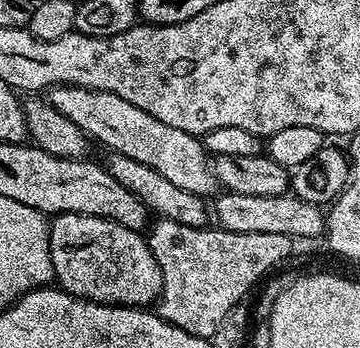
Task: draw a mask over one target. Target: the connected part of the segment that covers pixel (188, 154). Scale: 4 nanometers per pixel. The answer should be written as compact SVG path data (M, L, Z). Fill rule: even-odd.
M55 86L50 90L47 99L52 107L63 116L69 117L92 140L97 139L116 155L133 157L133 161L141 161L141 165L157 169L157 173L173 181L177 189L185 189L200 197L207 197L207 194L210 196L216 190L212 160L207 148L196 136L181 129L173 129L173 125L165 125L165 121L157 121L157 117L145 113L145 109L137 109L137 105L131 105L124 98L107 91Z

